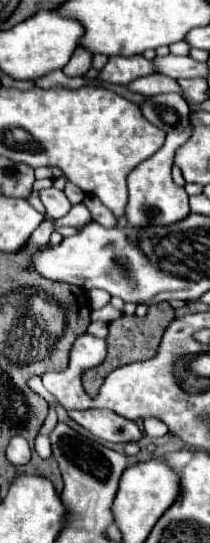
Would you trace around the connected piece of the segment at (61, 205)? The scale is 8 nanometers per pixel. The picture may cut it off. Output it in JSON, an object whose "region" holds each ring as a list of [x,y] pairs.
{"region":[[[51,187],[51,189],[43,189],[43,191],[39,193],[39,197],[41,197],[43,205],[47,207],[49,215],[51,215],[51,217],[55,217],[55,219],[59,219],[59,217],[67,215],[67,213],[69,213],[69,209],[73,207],[73,205],[69,203],[67,195],[65,195],[63,191],[59,191],[59,189],[53,189],[53,187]]]}

